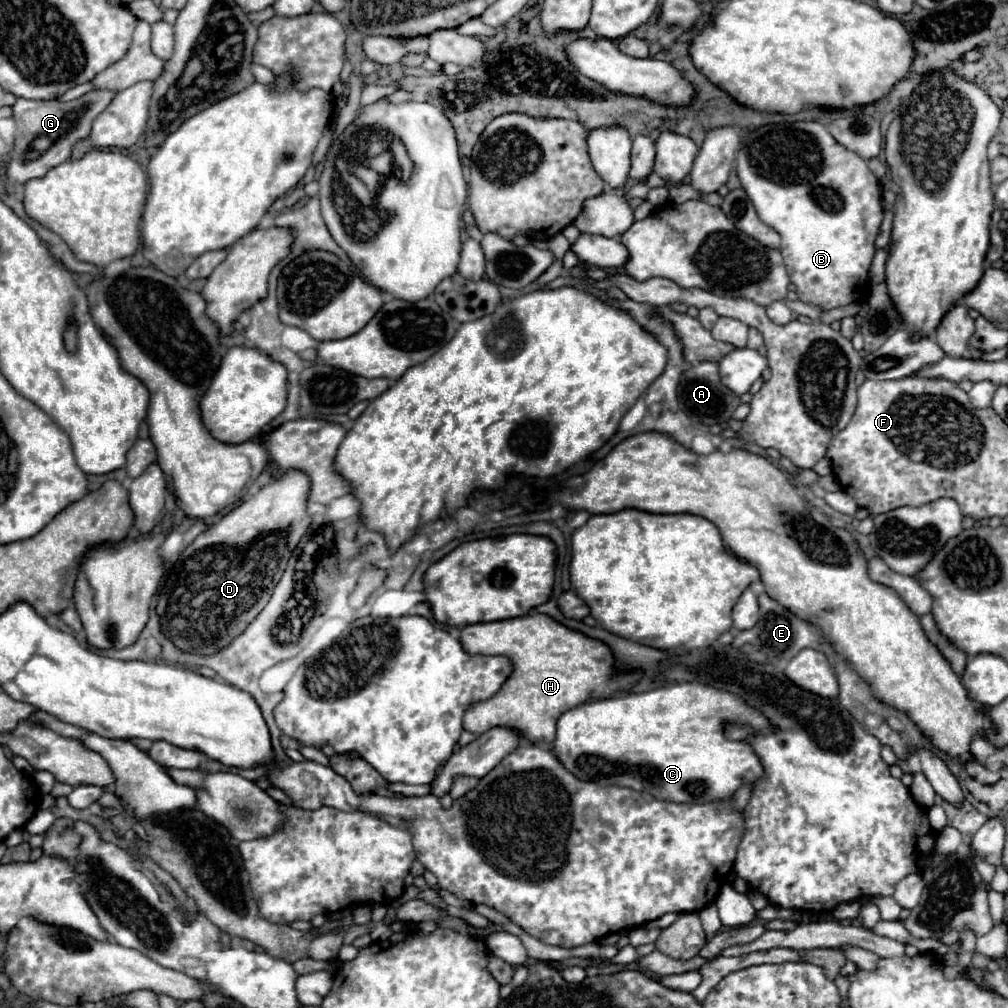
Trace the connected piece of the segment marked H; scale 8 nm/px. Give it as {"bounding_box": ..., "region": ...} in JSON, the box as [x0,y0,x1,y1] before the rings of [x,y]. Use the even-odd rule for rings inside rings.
{"bounding_box":[459,614,639,742],"region":[[[545,614],[469,624],[461,630],[459,642],[467,654],[505,656],[513,666],[511,676],[495,696],[471,704],[471,708],[463,714],[463,728],[475,734],[483,734],[493,726],[509,726],[519,730],[529,742],[551,742],[557,718],[571,706],[629,690],[639,680],[639,672],[615,672],[613,654],[603,642],[573,632]]]}

